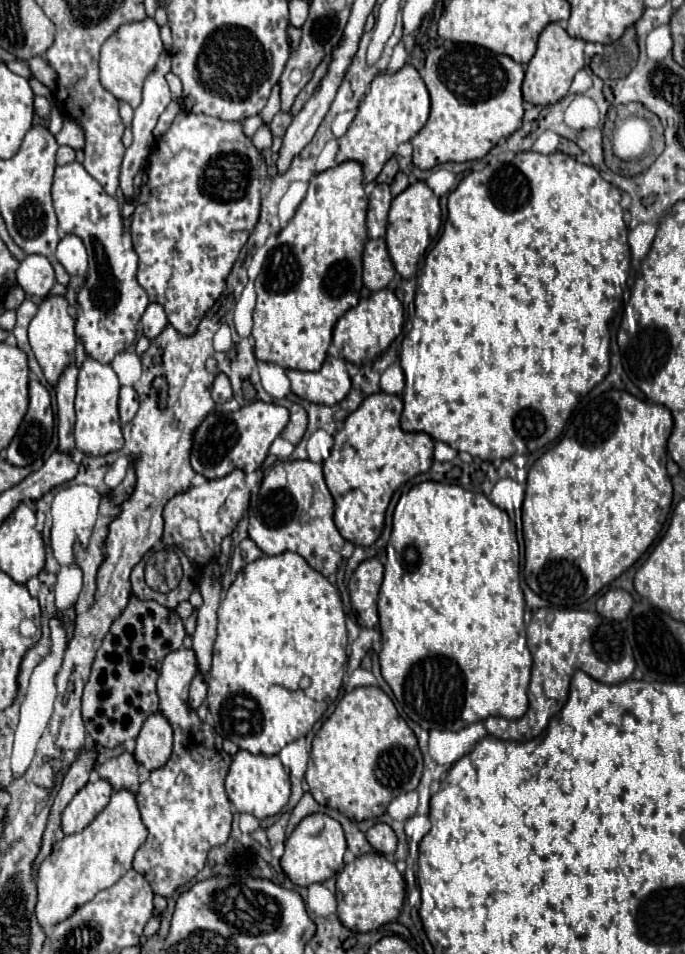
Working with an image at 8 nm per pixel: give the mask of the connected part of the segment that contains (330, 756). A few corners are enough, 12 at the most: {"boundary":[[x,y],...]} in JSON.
{"boundary":[[380,687],[314,735],[306,783],[350,821],[414,791],[422,755]]}

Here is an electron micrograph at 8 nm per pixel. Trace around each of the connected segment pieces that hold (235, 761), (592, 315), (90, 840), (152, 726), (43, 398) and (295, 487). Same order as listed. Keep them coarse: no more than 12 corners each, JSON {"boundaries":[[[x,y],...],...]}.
{"boundaries":[[[238,751],[228,799],[256,819],[288,803],[290,777],[278,755]],[[566,153],[448,195],[402,429],[484,461],[610,371],[620,191]],[[112,793],[38,869],[42,927],[112,887],[144,845],[134,793]],[[158,711],[136,737],[134,759],[148,771],[168,763],[172,727]],[[30,381],[24,427],[6,449],[10,463],[40,459],[54,433],[48,389]],[[284,461],[288,485],[252,503],[262,553],[294,551],[328,577],[344,539],[322,465]]]}

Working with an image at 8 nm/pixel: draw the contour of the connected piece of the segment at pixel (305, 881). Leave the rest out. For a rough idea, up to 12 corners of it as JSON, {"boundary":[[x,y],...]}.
{"boundary":[[304,817],[286,839],[280,865],[308,887],[344,867],[342,825]]}

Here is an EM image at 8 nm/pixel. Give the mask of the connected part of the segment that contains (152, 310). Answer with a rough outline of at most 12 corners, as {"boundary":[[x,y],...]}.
{"boundary":[[150,303],[142,315],[142,329],[154,339],[168,325],[164,307]]}

